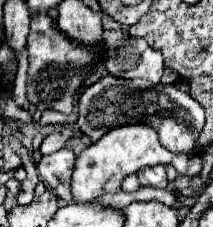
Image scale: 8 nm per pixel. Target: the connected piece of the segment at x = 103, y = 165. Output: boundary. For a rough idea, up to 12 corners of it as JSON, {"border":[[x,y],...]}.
{"border":[[123,125],[83,149],[75,199],[111,193],[147,165],[187,169],[149,125]]}

